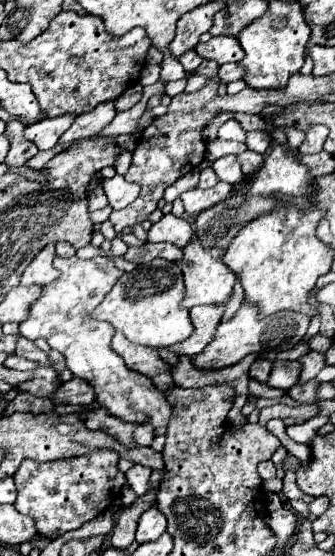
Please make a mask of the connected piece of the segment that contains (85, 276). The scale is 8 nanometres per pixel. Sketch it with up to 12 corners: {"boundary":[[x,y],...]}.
{"boundary":[[56,256],[60,278],[20,322],[110,414],[168,426],[172,404],[90,316],[124,270]]}

